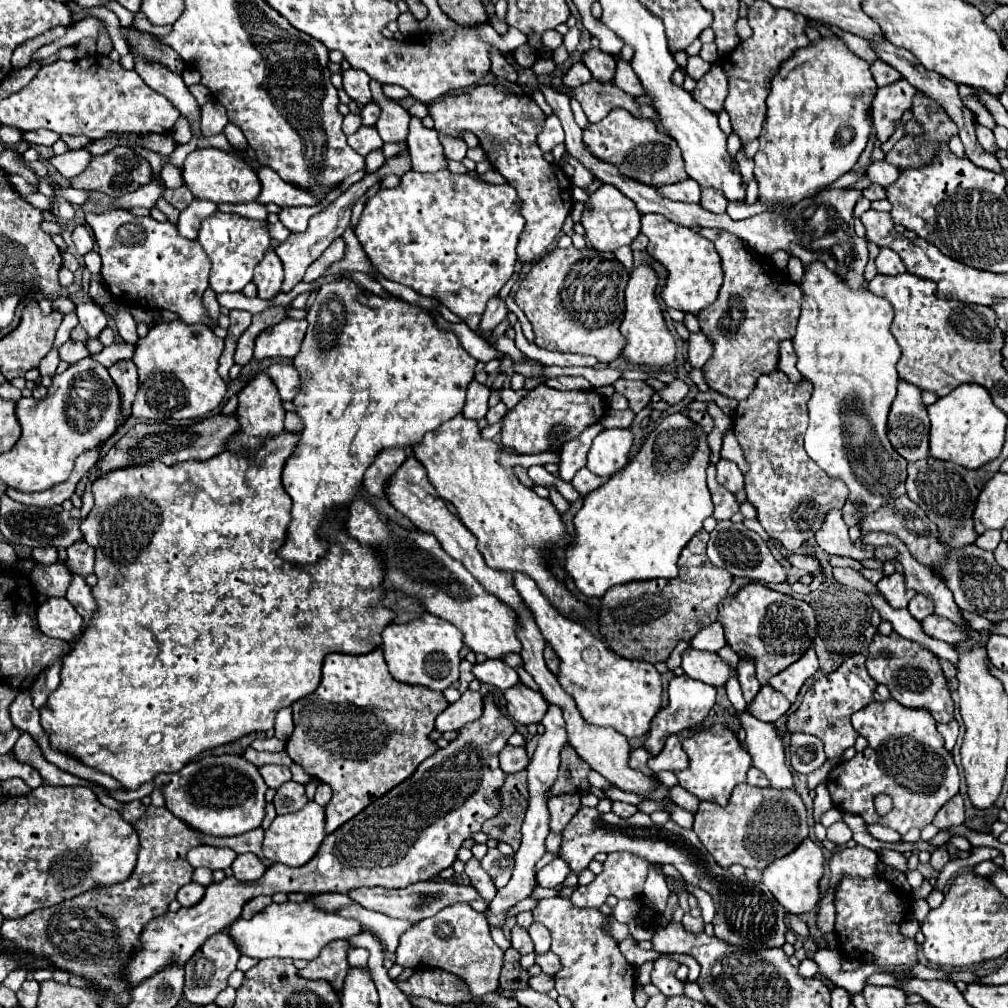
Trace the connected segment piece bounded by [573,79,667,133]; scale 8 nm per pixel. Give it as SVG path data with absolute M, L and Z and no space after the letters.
M591 79L591 83L575 87L573 95L581 103L581 107L591 123L601 121L611 109L621 107L621 109L631 111L631 115L635 115L637 119L651 119L661 133L667 133L667 131L663 131L663 127L659 127L659 119L655 119L655 111L651 111L651 105L639 105L635 101L635 97L631 97L629 93L615 87L613 81L599 83L597 79Z

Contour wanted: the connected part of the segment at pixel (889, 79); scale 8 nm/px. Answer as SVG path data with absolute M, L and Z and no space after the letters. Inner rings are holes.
M875 61L875 63L871 65L871 73L873 73L873 79L875 79L877 87L885 87L885 85L891 85L891 83L903 79L903 77L899 75L899 71L895 71L891 65L887 65L887 63L883 63L883 61Z

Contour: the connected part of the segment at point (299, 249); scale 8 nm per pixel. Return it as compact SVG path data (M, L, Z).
M409 155L387 159L385 165L383 165L377 173L365 175L359 183L351 185L341 197L337 197L333 203L329 203L321 213L313 215L313 217L311 217L311 223L309 223L309 227L307 227L307 231L303 231L303 233L291 233L291 235L287 237L287 241L279 243L277 249L275 249L275 253L277 253L277 257L281 259L281 263L283 263L283 267L285 267L285 281L283 281L281 291L283 291L283 293L289 293L289 291L303 279L307 267L309 267L337 237L343 235L345 227L347 227L349 221L351 221L351 207L353 207L353 203L355 203L371 185L375 185L379 179L383 179L383 177L389 175L389 173L403 175L403 173L407 173L407 171L411 171L411 167L409 167Z

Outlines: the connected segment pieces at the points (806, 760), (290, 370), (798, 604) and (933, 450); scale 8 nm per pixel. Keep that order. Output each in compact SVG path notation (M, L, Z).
M793 733L791 735L791 745L789 745L789 755L791 755L791 767L797 773L811 773L823 765L827 759L823 753L823 743L815 735L807 733Z
M271 365L267 369L269 377L273 379L273 383L277 385L279 389L279 395L283 401L293 401L295 395L299 393L299 383L301 383L301 377L299 377L299 371L295 371L293 365Z
M749 583L735 595L727 595L723 603L719 603L717 621L725 629L727 645L731 645L741 659L755 661L757 679L761 685L787 669L791 663L799 661L799 657L813 645L817 635L817 621L809 603L773 591L763 583Z
M965 383L953 389L947 397L939 397L929 409L929 455L941 461L953 461L965 469L979 469L993 461L1005 443L1007 415L995 407L987 389L981 385Z

